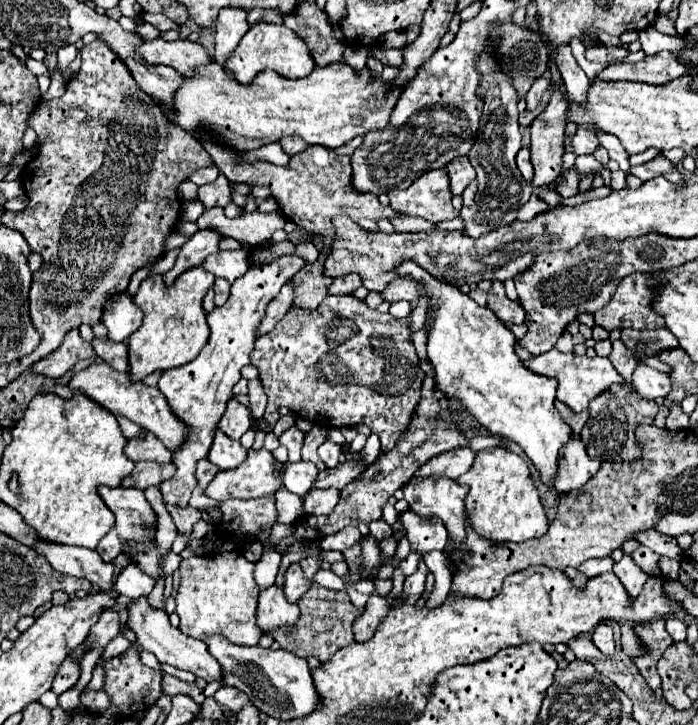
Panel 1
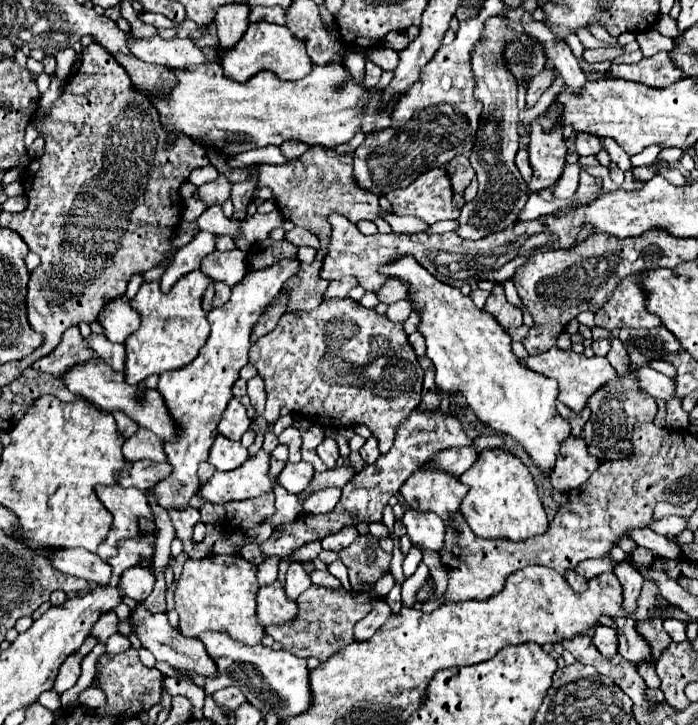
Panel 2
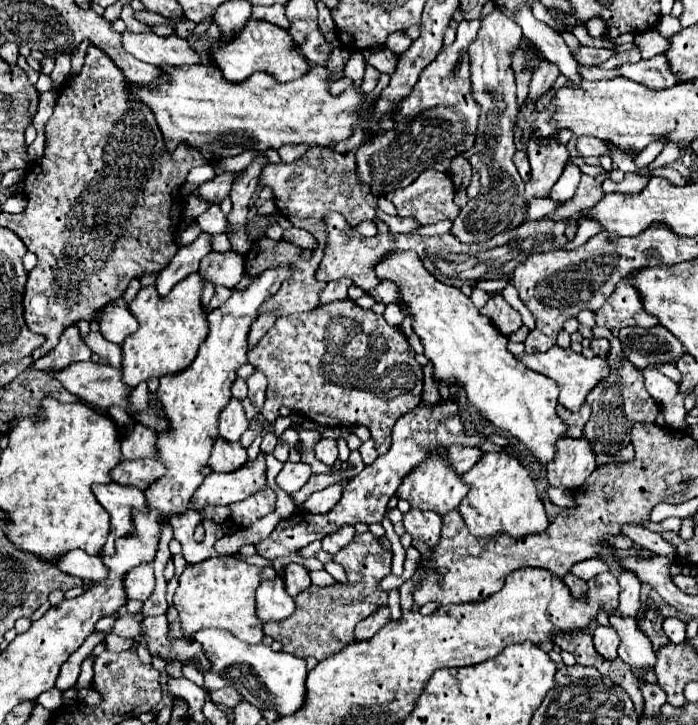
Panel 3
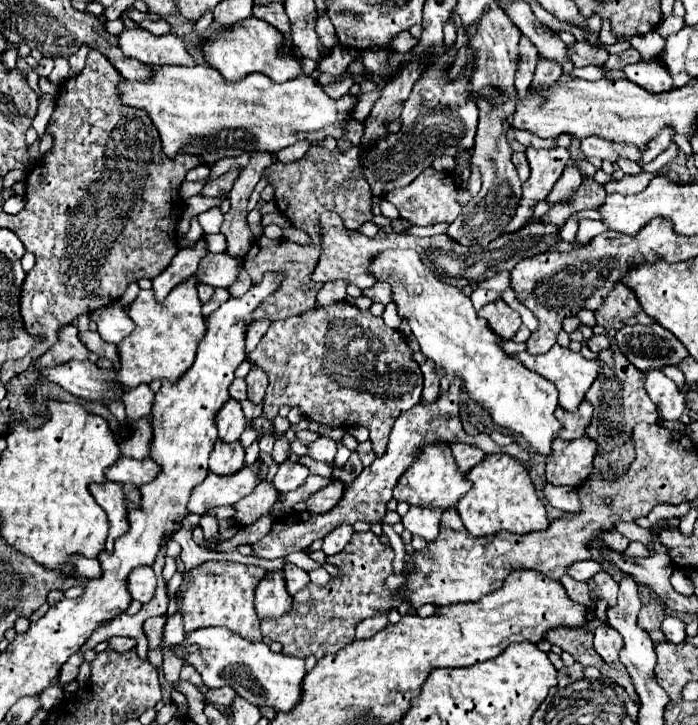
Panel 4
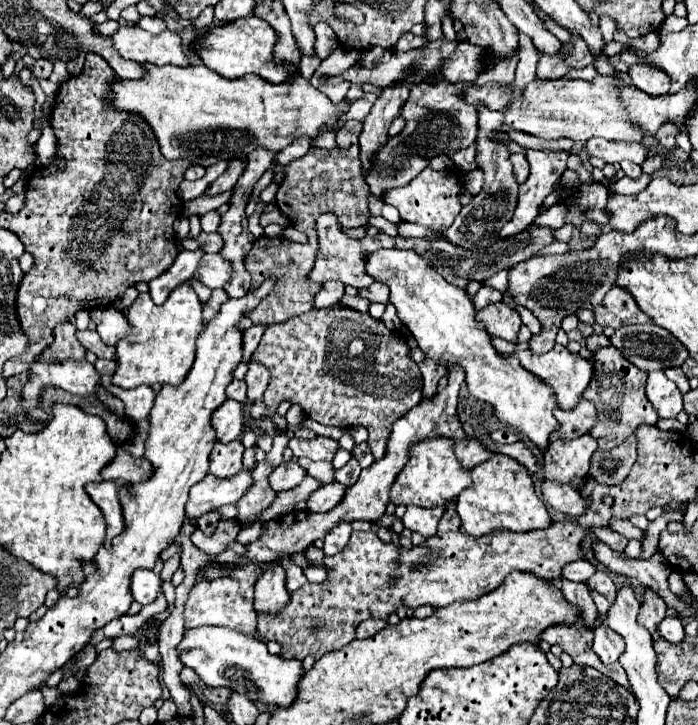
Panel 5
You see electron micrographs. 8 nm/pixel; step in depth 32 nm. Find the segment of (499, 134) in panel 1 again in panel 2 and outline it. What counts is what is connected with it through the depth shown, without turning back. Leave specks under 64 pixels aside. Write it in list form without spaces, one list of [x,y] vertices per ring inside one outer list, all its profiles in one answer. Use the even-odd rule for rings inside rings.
[[[498,16],[490,18],[486,22],[482,42],[472,52],[472,72],[476,76],[474,96],[476,100],[484,104],[484,110],[480,116],[476,144],[470,150],[472,158],[468,154],[468,160],[472,160],[472,168],[476,170],[480,188],[478,188],[476,198],[470,204],[462,206],[462,212],[458,216],[458,222],[460,222],[458,234],[462,238],[484,238],[492,232],[512,226],[518,220],[518,212],[528,202],[528,186],[514,164],[514,156],[520,150],[518,108],[516,108],[518,88],[502,58],[504,46],[520,30],[522,30],[522,24],[516,22],[516,18],[498,18]]]

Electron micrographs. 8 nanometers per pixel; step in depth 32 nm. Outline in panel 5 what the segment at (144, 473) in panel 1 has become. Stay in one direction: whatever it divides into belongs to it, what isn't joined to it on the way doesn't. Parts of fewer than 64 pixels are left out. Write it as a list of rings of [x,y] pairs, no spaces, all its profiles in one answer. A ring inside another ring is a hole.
[[[118,448],[116,460],[112,460],[102,470],[104,480],[124,480],[130,484],[138,484],[140,480],[146,480],[148,476],[152,476],[152,464],[148,464],[148,460],[144,458],[132,458],[122,448]]]

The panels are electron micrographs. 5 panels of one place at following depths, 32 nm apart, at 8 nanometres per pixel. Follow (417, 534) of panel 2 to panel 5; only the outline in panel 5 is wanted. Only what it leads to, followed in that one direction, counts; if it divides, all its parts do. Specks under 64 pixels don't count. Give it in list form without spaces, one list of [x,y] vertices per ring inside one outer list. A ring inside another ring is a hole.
[[[408,506],[402,524],[410,532],[418,532],[424,538],[436,536],[436,528],[440,522],[444,508],[420,508],[420,506]]]

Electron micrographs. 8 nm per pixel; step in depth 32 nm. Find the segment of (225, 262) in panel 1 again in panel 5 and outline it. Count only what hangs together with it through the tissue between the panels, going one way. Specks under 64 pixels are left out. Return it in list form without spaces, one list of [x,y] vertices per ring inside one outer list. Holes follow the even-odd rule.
[[[204,254],[196,270],[196,278],[208,288],[224,288],[232,278],[232,266],[220,254]]]

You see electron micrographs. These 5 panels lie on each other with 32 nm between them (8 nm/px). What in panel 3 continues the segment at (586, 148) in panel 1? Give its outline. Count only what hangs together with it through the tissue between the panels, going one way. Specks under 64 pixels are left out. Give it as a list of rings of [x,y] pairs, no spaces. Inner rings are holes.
[[[594,136],[578,138],[576,148],[578,148],[580,156],[602,156],[602,154],[608,154],[608,146],[600,138],[594,138]]]

